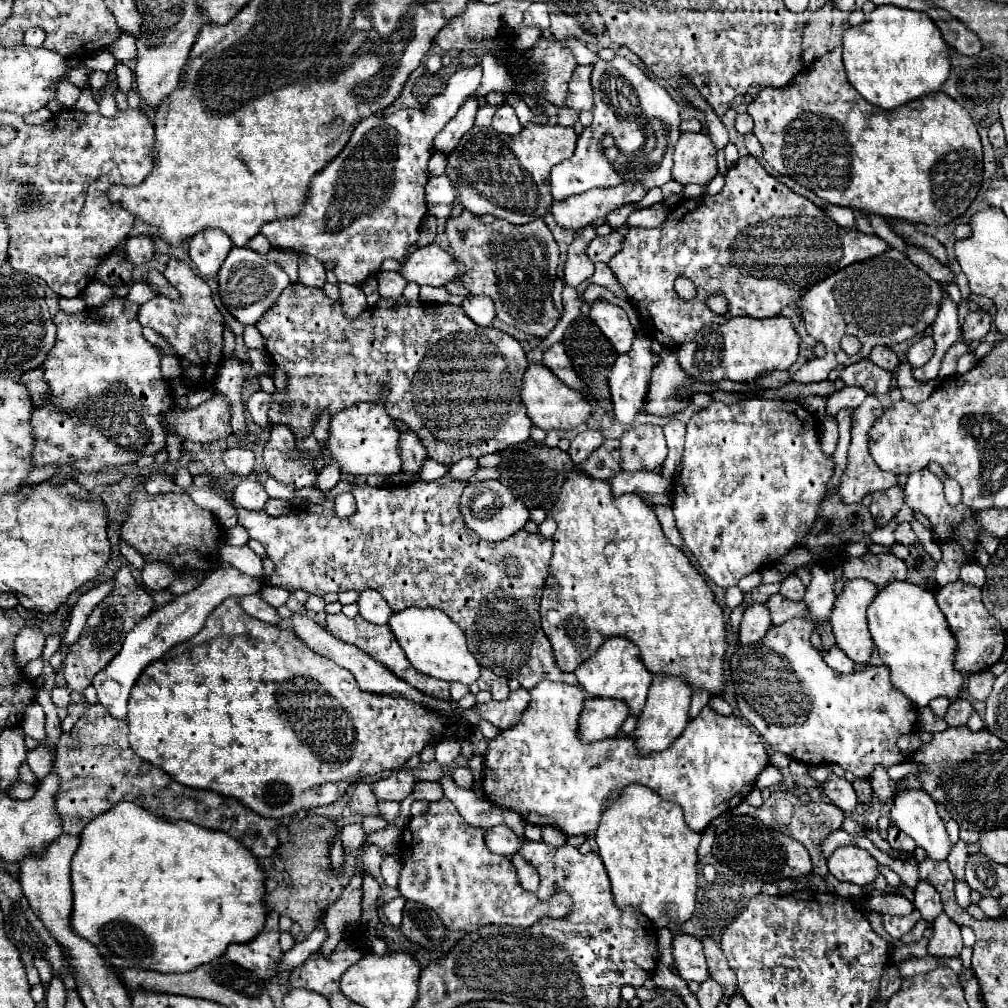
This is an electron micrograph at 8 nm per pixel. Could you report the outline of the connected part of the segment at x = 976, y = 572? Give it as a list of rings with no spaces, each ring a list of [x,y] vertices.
[[[968,562],[962,566],[960,570],[960,580],[970,584],[970,586],[982,586],[986,582],[986,576],[984,576],[984,568],[978,566],[976,562]]]

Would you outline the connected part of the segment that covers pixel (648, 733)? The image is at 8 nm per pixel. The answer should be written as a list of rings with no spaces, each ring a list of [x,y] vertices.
[[[656,674],[648,692],[648,700],[644,710],[638,716],[636,728],[632,732],[632,738],[636,740],[634,746],[640,754],[652,754],[666,750],[668,744],[672,744],[688,724],[688,708],[692,700],[692,688],[686,682],[680,682],[680,678],[672,676],[660,676]]]

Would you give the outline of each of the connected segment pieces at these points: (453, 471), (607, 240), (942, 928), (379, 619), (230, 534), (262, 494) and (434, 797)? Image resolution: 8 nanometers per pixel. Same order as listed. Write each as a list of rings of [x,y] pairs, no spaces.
[[[464,458],[464,460],[456,462],[456,464],[448,470],[448,474],[450,474],[452,478],[458,478],[458,480],[468,480],[476,470],[478,470],[478,460],[474,460],[474,458]]]
[[[608,234],[594,238],[588,246],[588,258],[592,262],[608,262],[624,244],[624,234]]]
[[[940,914],[934,924],[934,936],[928,944],[928,954],[940,956],[940,958],[958,958],[962,950],[962,936],[960,926],[956,926],[946,914]]]
[[[376,590],[360,592],[358,608],[360,608],[360,616],[372,624],[386,624],[388,618],[394,614],[388,602],[382,598],[382,594]]]
[[[238,524],[226,532],[226,544],[248,544],[248,540],[248,532]]]
[[[244,480],[234,488],[234,500],[248,508],[248,510],[264,510],[266,502],[270,500],[270,496],[264,490],[264,484],[256,482],[256,480]]]
[[[420,780],[416,784],[416,790],[412,792],[412,796],[414,796],[414,800],[438,802],[444,796],[444,792],[442,792],[442,786],[438,782],[424,782],[424,780]]]

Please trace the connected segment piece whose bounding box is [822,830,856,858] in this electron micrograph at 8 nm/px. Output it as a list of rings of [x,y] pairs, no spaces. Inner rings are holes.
[[[836,830],[836,832],[832,832],[832,834],[826,838],[826,842],[824,842],[824,846],[822,846],[822,852],[824,852],[824,856],[828,858],[828,856],[834,854],[836,848],[840,848],[840,846],[854,846],[854,844],[856,844],[856,842],[854,842],[854,838],[852,838],[848,832]]]

